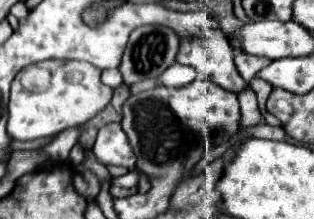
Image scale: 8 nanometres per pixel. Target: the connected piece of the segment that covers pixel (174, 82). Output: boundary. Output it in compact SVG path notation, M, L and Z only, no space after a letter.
M172 64L160 74L160 84L162 86L184 86L196 78L196 70L182 66L182 64Z

